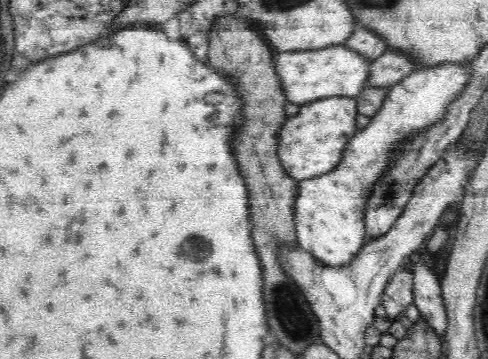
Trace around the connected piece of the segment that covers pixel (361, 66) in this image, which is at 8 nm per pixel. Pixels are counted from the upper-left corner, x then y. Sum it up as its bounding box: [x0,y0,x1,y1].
[274,44,371,105]

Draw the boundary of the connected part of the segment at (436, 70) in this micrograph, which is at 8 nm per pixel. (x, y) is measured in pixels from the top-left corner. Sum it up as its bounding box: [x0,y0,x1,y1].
[294,63,470,268]

